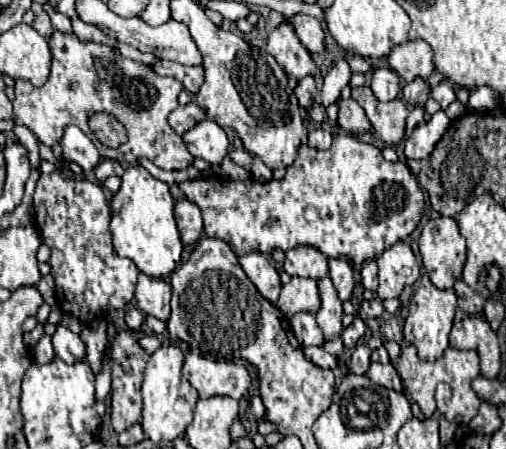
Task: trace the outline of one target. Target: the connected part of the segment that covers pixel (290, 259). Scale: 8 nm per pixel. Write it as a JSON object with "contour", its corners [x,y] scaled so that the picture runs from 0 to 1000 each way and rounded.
{"contour":[[[593,546],[593,550],[565,559],[561,604],[569,612],[636,621],[648,612],[648,572],[636,568],[625,550]]]}

